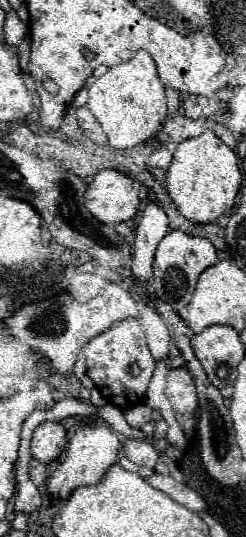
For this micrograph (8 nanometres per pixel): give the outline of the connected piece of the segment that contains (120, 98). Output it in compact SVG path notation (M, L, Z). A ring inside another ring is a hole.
M138 50L128 62L112 66L106 70L106 74L96 78L96 82L88 88L86 106L102 124L108 144L120 150L128 150L146 142L168 118L164 86L158 80L154 60L144 50Z

